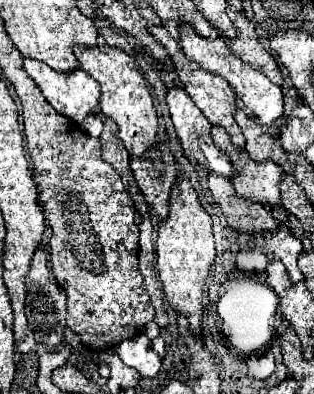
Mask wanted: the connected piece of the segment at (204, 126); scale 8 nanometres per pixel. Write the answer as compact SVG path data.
M171 88L167 90L167 106L171 112L171 120L175 126L175 132L183 144L185 156L189 158L189 162L205 168L205 170L213 170L213 172L233 172L235 168L231 166L231 162L227 160L227 154L223 150L219 150L211 138L211 124L205 118L205 114L195 106L195 102L189 98L189 94L183 92L183 88Z

